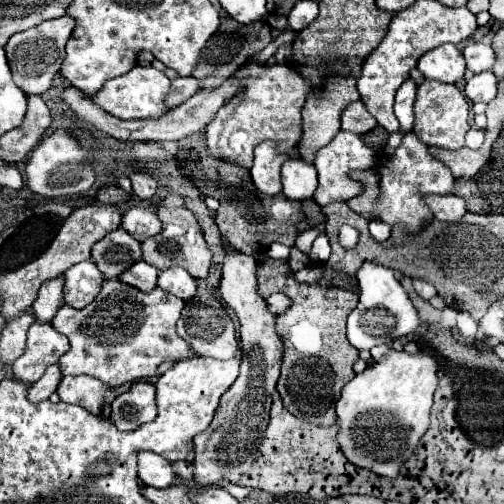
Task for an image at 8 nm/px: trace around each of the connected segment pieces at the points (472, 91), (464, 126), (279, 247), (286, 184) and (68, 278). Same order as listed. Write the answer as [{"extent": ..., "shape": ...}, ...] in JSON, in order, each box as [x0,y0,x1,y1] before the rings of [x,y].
[{"extent":[465,71,497,103],"shape":[[[485,71],[485,73],[473,75],[473,77],[467,81],[465,95],[467,95],[467,99],[471,99],[473,103],[477,103],[477,101],[489,103],[491,99],[495,99],[495,95],[497,95],[497,77],[493,75],[493,71]]]},{"extent":[413,81,469,149],"shape":[[[423,81],[417,87],[417,97],[415,97],[415,125],[413,133],[425,143],[441,149],[461,149],[465,143],[465,133],[469,131],[469,121],[467,121],[467,111],[469,105],[461,91],[455,85],[449,83],[439,83],[439,81]]]},{"extent":[265,243,290,259],"shape":[[[271,243],[271,247],[265,251],[271,259],[288,259],[290,248],[281,243]]]},{"extent":[281,157,317,201],"shape":[[[293,157],[283,163],[281,181],[283,181],[283,195],[287,195],[287,199],[295,201],[311,199],[317,189],[317,169],[311,163]]]},{"extent":[63,261,105,309],"shape":[[[81,261],[65,271],[63,287],[63,305],[81,309],[89,305],[101,291],[105,275],[97,269],[93,261]]]}]

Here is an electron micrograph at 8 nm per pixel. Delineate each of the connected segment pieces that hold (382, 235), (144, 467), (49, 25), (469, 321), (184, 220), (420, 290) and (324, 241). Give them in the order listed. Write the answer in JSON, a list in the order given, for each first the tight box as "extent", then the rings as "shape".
[{"extent":[369,221,391,243],"shape":[[[371,221],[371,223],[369,223],[369,231],[371,231],[373,239],[379,241],[379,243],[387,241],[389,235],[391,235],[391,227],[387,227],[385,221]]]},{"extent":[137,451,175,489],"shape":[[[141,451],[137,453],[137,461],[139,461],[139,479],[143,485],[157,487],[157,489],[165,489],[173,485],[175,473],[165,457],[153,451]]]},{"extent":[5,15,75,95],"shape":[[[67,15],[51,19],[51,21],[43,21],[35,27],[31,27],[29,31],[23,33],[15,33],[7,45],[5,45],[5,53],[7,53],[7,61],[13,73],[15,83],[27,93],[27,95],[41,95],[51,87],[53,75],[59,71],[61,63],[63,63],[63,55],[65,55],[65,43],[71,35],[75,27],[75,21]]]},{"extent":[457,311,477,345],"shape":[[[459,311],[457,315],[457,329],[459,329],[459,335],[461,339],[469,345],[473,339],[475,339],[475,331],[477,331],[477,323],[473,321],[473,317],[465,311]]]},{"extent":[141,207,211,279],"shape":[[[159,207],[159,209],[157,209],[157,217],[161,219],[163,229],[161,229],[157,235],[153,235],[151,239],[145,239],[145,241],[141,243],[143,259],[145,259],[147,263],[151,263],[153,267],[157,267],[157,269],[179,265],[179,267],[187,269],[189,275],[195,277],[195,279],[207,277],[209,267],[211,267],[211,249],[209,249],[209,245],[205,243],[203,231],[201,231],[201,227],[199,227],[195,215],[193,215],[189,209],[185,209],[185,207],[175,207],[175,209]]]},{"extent":[413,279,437,301],"shape":[[[413,279],[413,287],[415,287],[417,295],[419,295],[419,297],[423,297],[425,301],[429,301],[429,299],[437,293],[437,291],[435,291],[435,287],[433,287],[431,283],[423,281],[423,279]]]},{"extent":[309,235,331,263],"shape":[[[327,235],[317,237],[317,239],[313,241],[313,245],[311,245],[311,251],[309,251],[311,261],[321,261],[321,263],[323,263],[323,261],[329,259],[329,255],[331,255],[331,247],[329,247]]]}]

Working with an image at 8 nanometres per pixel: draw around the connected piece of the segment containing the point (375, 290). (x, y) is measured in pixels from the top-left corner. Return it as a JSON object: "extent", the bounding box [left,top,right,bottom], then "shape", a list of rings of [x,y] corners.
{"extent":[347,263,421,351],"shape":[[[363,263],[355,273],[355,277],[359,281],[361,295],[359,295],[359,305],[351,311],[347,319],[347,339],[359,351],[401,339],[413,333],[421,325],[417,309],[413,307],[413,303],[409,301],[407,293],[403,291],[401,283],[395,279],[395,273],[389,267],[377,263]]]}

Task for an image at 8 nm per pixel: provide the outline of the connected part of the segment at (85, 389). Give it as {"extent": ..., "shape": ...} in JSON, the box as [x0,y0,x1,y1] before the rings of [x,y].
{"extent":[57,375,117,413],"shape":[[[87,375],[63,377],[57,393],[61,401],[71,405],[81,405],[91,413],[101,413],[105,403],[111,403],[117,397],[117,393],[111,387],[97,383],[93,377]]]}

